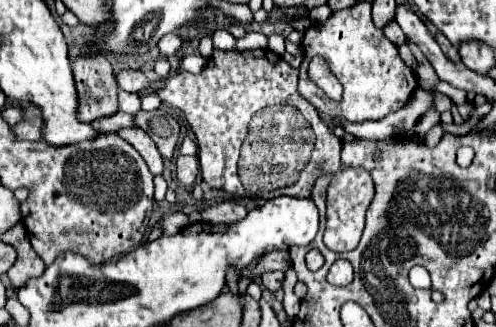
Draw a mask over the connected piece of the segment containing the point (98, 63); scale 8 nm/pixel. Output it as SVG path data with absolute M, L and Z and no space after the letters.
M103 55L77 57L71 61L77 87L77 119L89 123L117 113L117 81Z

